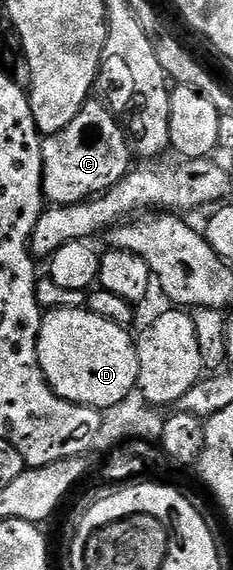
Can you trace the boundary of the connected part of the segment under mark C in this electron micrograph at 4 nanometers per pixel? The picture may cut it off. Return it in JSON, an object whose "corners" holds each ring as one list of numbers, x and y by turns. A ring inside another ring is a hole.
{"corners":[[91,99,60,131,42,137,42,195,51,206,75,205,107,193,131,172,132,154,126,130,103,102]]}

